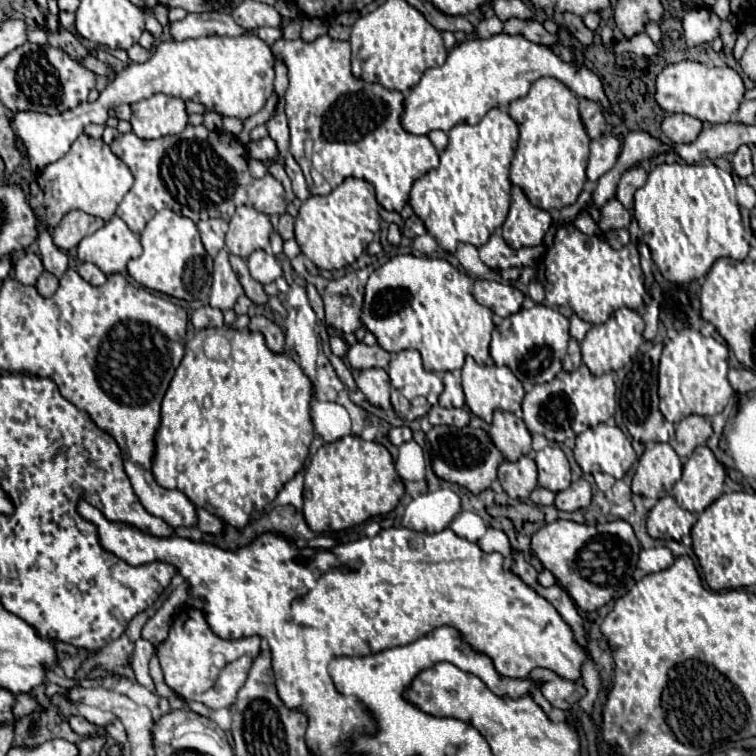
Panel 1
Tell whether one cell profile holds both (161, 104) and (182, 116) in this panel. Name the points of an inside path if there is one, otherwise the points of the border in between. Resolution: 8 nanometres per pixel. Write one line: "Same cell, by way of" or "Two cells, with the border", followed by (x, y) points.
Same cell, by way of (164, 114)

